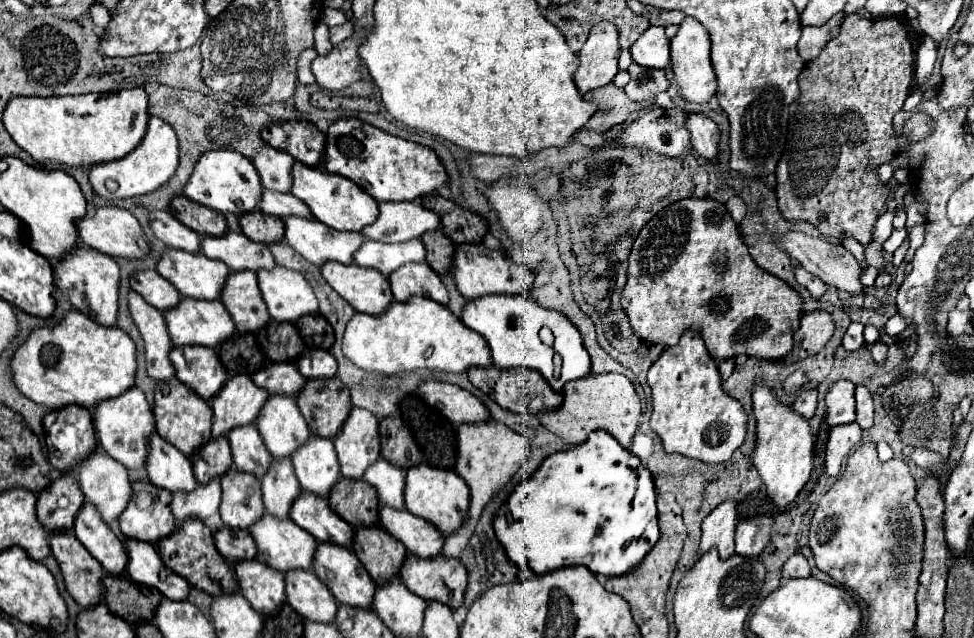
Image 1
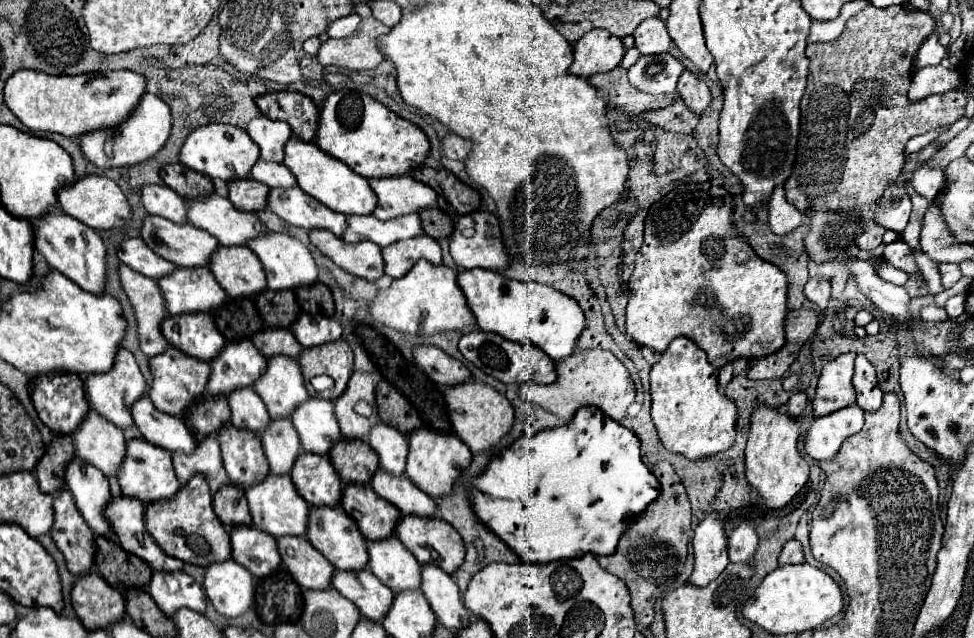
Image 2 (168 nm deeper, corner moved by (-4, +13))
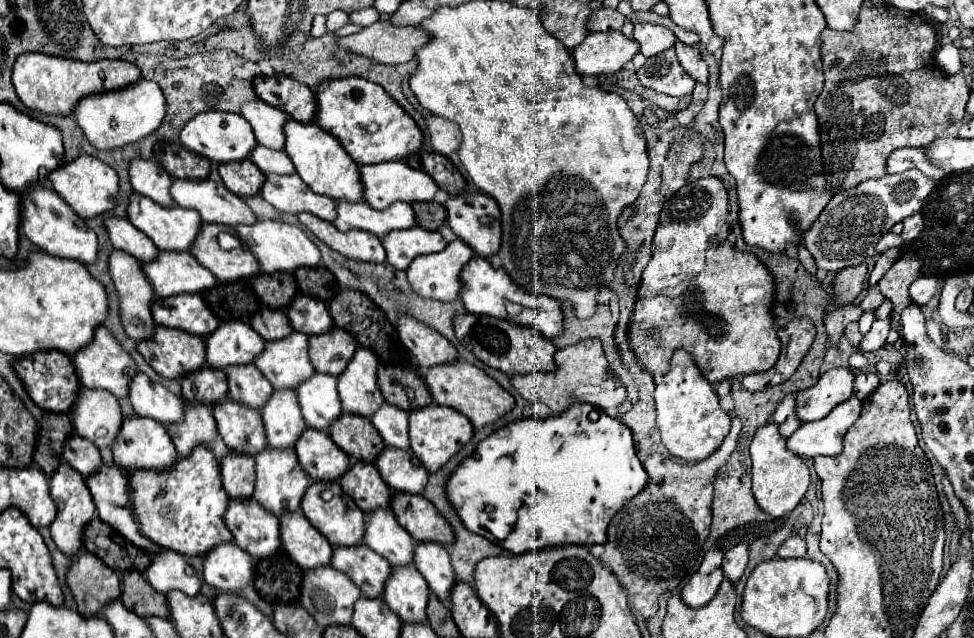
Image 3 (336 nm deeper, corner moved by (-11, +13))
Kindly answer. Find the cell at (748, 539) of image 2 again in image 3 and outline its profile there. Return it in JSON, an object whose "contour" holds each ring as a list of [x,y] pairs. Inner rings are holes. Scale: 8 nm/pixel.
{"contour":[[[736,544],[730,550],[726,550],[722,562],[724,578],[730,580],[732,584],[738,582],[746,570],[746,562],[748,562],[748,544]]]}

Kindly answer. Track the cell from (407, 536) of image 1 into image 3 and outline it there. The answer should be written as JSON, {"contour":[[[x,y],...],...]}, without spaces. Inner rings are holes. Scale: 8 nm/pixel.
{"contour":[[[386,446],[382,454],[378,454],[374,464],[382,474],[382,480],[392,490],[422,494],[428,480],[428,472],[422,462],[414,458],[412,450],[394,450],[394,446]]]}

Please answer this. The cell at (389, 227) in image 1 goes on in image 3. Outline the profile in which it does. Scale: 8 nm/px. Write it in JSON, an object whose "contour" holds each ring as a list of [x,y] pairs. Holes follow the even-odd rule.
{"contour":[[[392,160],[392,162],[380,162],[374,166],[362,166],[360,168],[360,182],[362,182],[362,190],[364,190],[364,200],[378,210],[384,210],[386,206],[390,206],[392,202],[426,202],[426,200],[434,200],[434,194],[438,192],[436,182],[420,170],[410,168],[406,162],[402,160]]]}

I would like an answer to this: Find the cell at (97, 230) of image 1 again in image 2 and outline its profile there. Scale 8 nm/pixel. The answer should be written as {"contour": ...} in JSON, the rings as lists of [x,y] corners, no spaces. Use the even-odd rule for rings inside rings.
{"contour":[[[85,176],[85,178],[77,180],[75,184],[61,188],[57,198],[59,198],[59,206],[65,214],[81,220],[83,224],[87,224],[95,230],[113,230],[113,228],[127,226],[133,216],[125,194],[119,190],[119,186],[113,180],[109,180],[105,176]]]}

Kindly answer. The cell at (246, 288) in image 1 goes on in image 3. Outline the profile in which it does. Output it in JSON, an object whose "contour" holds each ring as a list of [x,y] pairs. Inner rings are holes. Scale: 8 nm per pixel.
{"contour":[[[202,222],[198,238],[190,248],[192,256],[198,258],[198,262],[202,262],[202,266],[206,266],[218,278],[218,282],[232,282],[236,278],[250,278],[258,274],[258,260],[250,254],[248,246],[244,244],[234,250],[222,250],[218,244],[220,232],[232,232],[232,228]]]}

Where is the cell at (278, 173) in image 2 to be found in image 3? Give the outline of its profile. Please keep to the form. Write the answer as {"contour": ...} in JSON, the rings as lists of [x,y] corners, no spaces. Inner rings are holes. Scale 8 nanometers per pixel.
{"contour":[[[254,146],[250,160],[264,172],[264,174],[294,174],[294,166],[284,150],[270,150],[266,146]]]}

